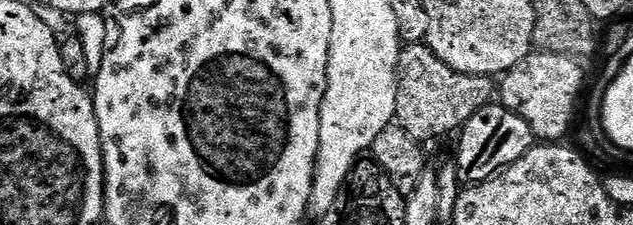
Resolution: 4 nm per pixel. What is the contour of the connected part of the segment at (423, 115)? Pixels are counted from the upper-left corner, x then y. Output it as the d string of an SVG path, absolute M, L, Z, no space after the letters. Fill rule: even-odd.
M410 45L402 52L402 56L398 58L398 88L396 89L396 113L394 114L397 126L404 128L412 136L412 138L425 141L425 139L438 139L441 135L446 135L449 131L457 132L467 121L473 117L477 111L491 106L492 98L496 95L496 83L489 75L469 75L468 73L460 73L456 69L452 69L448 65L444 65L444 61L440 61L440 57L436 57L436 53L428 45Z

